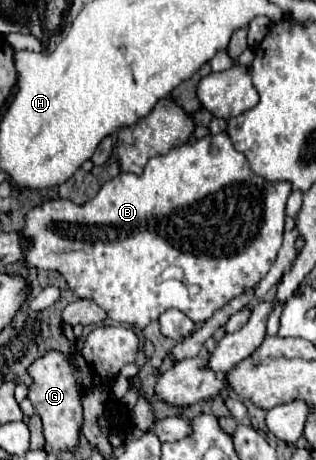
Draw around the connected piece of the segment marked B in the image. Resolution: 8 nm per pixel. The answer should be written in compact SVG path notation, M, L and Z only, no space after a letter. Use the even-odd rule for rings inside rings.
M220 133L220 135L206 135L194 143L184 143L180 147L174 147L170 149L166 155L156 155L152 157L144 171L140 175L136 173L120 173L116 175L114 179L106 181L102 185L102 189L98 191L98 195L90 201L86 201L84 205L76 205L72 203L70 199L52 199L52 201L44 201L40 205L34 205L32 209L26 211L26 217L24 217L24 227L18 231L18 235L26 241L24 241L24 267L36 267L36 269L56 269L60 271L70 289L82 297L82 299L92 299L96 305L100 305L108 317L112 321L122 321L122 323L128 323L136 329L144 329L150 321L158 319L160 313L164 313L166 309L178 309L182 311L184 315L188 315L194 323L204 323L206 319L210 319L218 309L222 309L230 299L238 297L240 293L244 293L246 289L254 287L270 269L270 265L274 263L280 247L282 247L282 237L284 237L284 219L286 219L286 201L288 201L288 195L292 191L292 185L288 181L280 181L280 183L272 183L272 181L264 181L262 177L254 175L248 167L248 161L246 157L236 151L232 147L232 141L228 137L228 133ZM210 145L216 147L216 153L210 151ZM166 267L180 267L184 271L184 279L186 283L184 285L178 285L178 283L168 283L168 281L162 281L158 283L158 277L162 275L162 271ZM190 285L194 285L198 291L192 295L190 293Z

